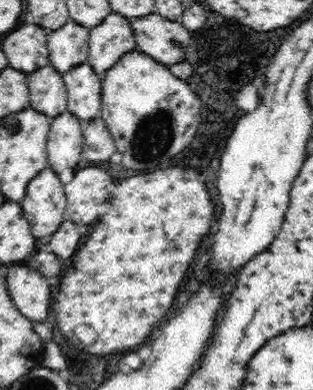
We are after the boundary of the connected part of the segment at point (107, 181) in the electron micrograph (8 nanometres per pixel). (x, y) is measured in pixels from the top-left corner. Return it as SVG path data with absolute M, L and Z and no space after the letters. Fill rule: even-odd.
M97 164L77 170L73 179L65 184L67 206L64 220L90 224L98 220L98 214L104 212L106 196L110 196L112 176L104 166Z

